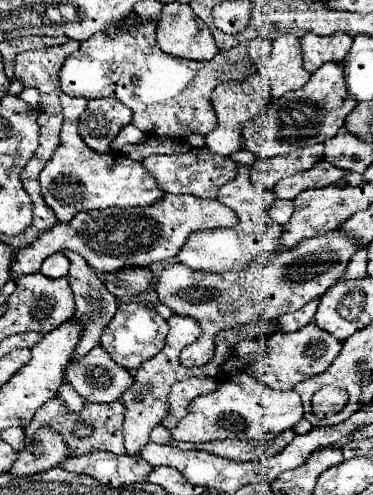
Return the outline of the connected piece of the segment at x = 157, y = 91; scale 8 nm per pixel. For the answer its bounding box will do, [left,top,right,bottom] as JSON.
[59,21,271,139]

